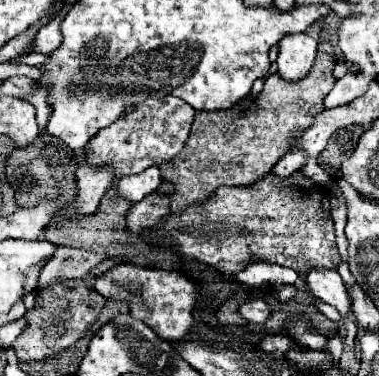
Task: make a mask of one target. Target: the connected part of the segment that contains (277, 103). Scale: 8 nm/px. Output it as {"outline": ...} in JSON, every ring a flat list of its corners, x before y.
{"outline":[[323,28,317,60,307,78,299,82,283,82,277,74,271,74,255,98,247,96,221,112,197,112,187,146,183,146,177,158,159,166,161,176,175,184,171,210,183,212,191,204,207,202,221,186,247,186,267,174,313,124,315,114,323,110,323,98,335,84,333,66,333,44,329,42,327,28]]}

